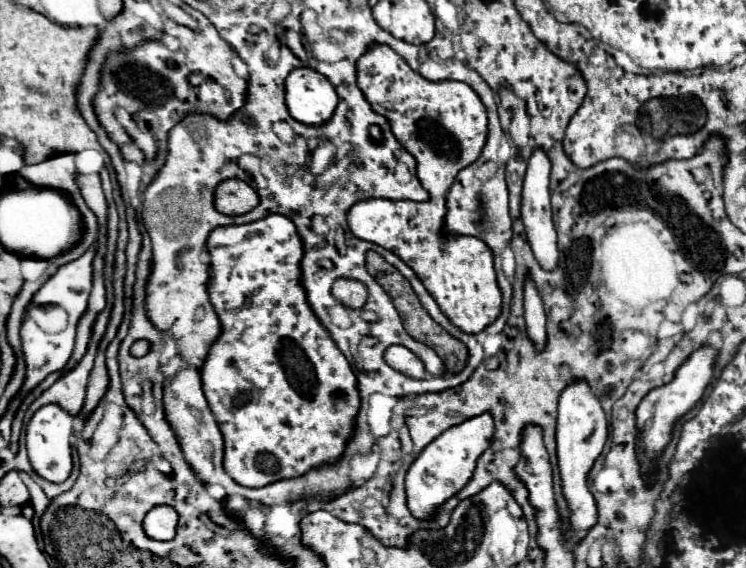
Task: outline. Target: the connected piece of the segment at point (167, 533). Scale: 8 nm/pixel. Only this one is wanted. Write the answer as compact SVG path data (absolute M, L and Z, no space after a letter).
M156 506L144 518L144 532L154 540L174 540L178 530L178 512L172 506Z

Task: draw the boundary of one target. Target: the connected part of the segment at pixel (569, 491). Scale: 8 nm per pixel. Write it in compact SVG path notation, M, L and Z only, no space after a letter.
M576 382L568 386L558 402L558 430L556 430L556 442L558 442L558 468L562 476L562 494L570 508L570 526L572 526L572 538L570 544L580 544L582 538L596 526L598 522L598 508L596 498L590 492L588 486L588 474L596 462L596 458L602 454L602 448L608 438L608 422L604 416L604 410L600 406L600 400L592 394L590 386L586 382Z

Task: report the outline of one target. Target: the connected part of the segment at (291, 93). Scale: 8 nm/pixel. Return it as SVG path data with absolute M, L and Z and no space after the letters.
M296 68L286 78L286 106L294 120L306 126L322 126L334 116L338 94L320 72Z

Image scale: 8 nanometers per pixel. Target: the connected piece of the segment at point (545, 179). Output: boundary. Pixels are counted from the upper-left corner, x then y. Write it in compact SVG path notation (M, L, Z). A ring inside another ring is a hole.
M542 148L534 150L534 154L528 160L528 170L524 176L524 188L522 188L522 222L526 228L528 242L532 246L532 252L540 266L544 270L554 270L558 264L558 248L556 248L556 228L552 222L552 208L550 208L550 160Z

